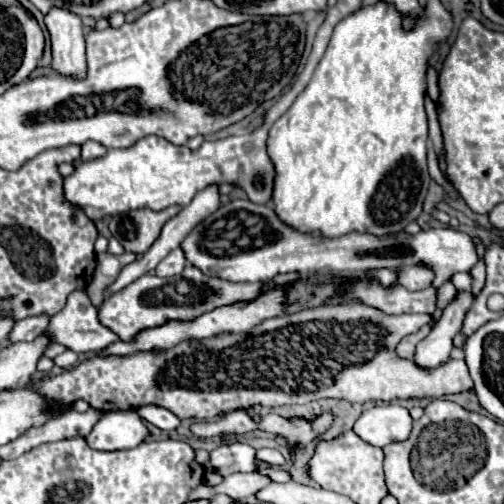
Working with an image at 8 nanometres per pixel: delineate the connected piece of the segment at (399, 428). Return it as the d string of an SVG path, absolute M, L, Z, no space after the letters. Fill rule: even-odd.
M383 404L365 410L353 424L355 434L371 446L387 446L405 440L411 432L409 410L399 404Z

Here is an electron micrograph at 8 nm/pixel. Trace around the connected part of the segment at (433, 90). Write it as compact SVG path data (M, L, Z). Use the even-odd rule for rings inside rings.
M429 64L427 68L427 92L432 99L433 103L438 105L439 89L437 86L438 74L435 68Z

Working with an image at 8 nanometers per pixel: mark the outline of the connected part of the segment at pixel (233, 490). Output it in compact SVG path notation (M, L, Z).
M231 474L231 476L225 476L221 486L217 486L217 492L221 494L227 494L231 500L241 500L241 498L247 498L255 492L259 492L261 488L265 488L271 480L261 476L261 474Z

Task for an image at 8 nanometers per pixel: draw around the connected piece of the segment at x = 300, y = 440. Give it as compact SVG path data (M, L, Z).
M323 412L315 420L285 420L277 414L261 416L257 422L251 422L251 430L267 430L271 434L287 438L293 446L303 446L311 442L319 432L325 432L333 422L329 412Z

